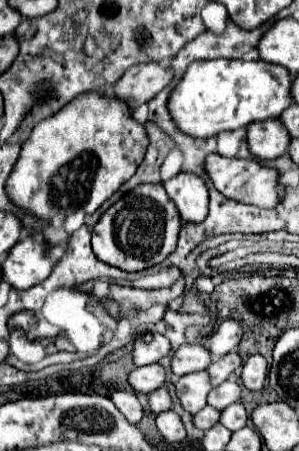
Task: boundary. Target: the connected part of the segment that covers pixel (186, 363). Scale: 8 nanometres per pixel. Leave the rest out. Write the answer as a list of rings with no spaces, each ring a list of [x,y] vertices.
[[[201,343],[183,345],[171,357],[171,373],[173,377],[183,377],[187,373],[207,369],[209,363],[211,363],[211,353]]]

